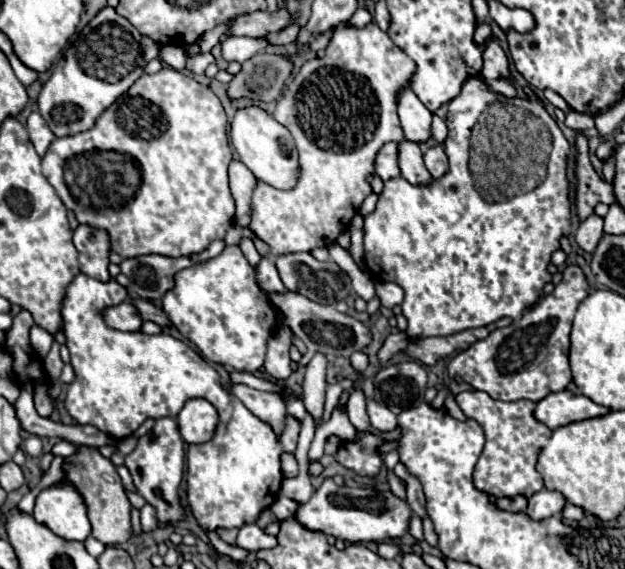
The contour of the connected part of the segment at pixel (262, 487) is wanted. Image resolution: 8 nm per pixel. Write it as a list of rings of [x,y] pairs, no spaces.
[[[79,273],[73,283],[69,285],[65,299],[63,299],[63,333],[67,337],[67,347],[71,353],[71,365],[75,369],[75,381],[69,385],[65,407],[71,417],[75,417],[81,425],[93,425],[101,429],[103,433],[111,435],[113,439],[129,437],[137,431],[137,427],[147,419],[159,419],[159,417],[175,417],[179,409],[185,405],[185,401],[203,397],[215,409],[219,411],[219,425],[215,431],[215,437],[207,441],[205,445],[191,445],[187,451],[187,501],[189,507],[197,519],[197,523],[203,529],[215,531],[217,527],[241,527],[245,523],[255,523],[261,511],[269,509],[275,501],[279,489],[281,489],[281,453],[295,451],[297,437],[301,423],[293,417],[287,417],[287,427],[277,437],[273,429],[257,419],[233,393],[231,385],[221,379],[221,375],[205,363],[201,355],[197,355],[189,345],[183,341],[171,337],[171,335],[145,335],[141,331],[137,333],[123,333],[117,329],[111,329],[103,321],[103,311],[115,306],[128,298],[126,289],[119,285],[115,279],[109,279],[107,283],[91,279],[83,273]]]

